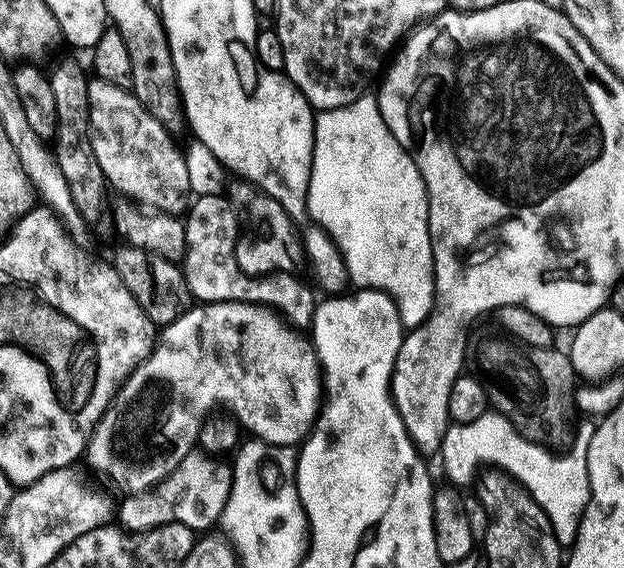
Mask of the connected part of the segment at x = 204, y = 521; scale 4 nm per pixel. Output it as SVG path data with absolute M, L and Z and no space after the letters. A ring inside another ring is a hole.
M201 451L189 453L180 467L176 467L172 475L165 477L153 489L123 496L122 506L116 509L117 524L131 533L146 533L168 523L184 523L195 531L206 531L217 526L228 503L232 469L229 464L217 465L214 461L217 460Z

